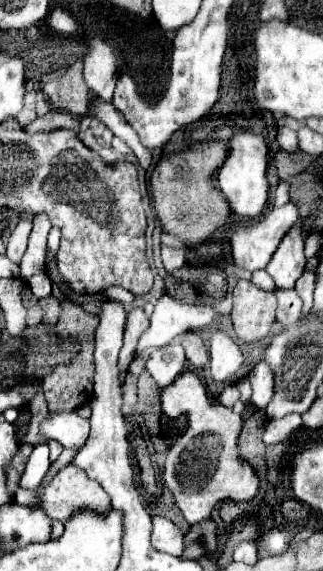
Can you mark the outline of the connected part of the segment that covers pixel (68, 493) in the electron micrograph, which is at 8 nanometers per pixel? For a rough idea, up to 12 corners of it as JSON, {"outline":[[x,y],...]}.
{"outline":[[74,465],[54,483],[16,491],[16,503],[40,505],[66,523],[78,511],[106,515],[110,497]]}

